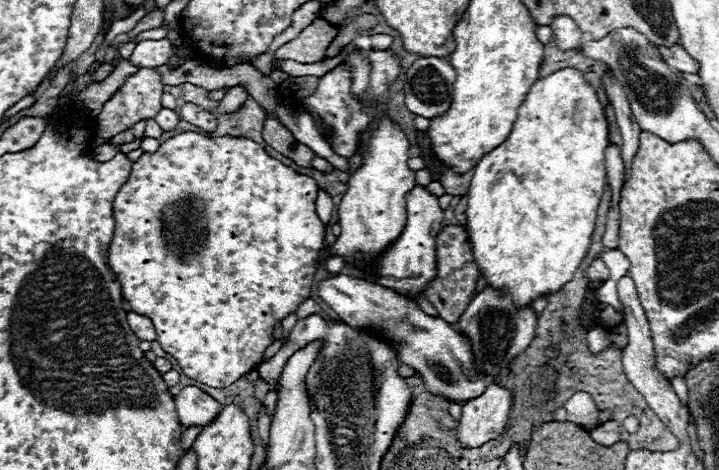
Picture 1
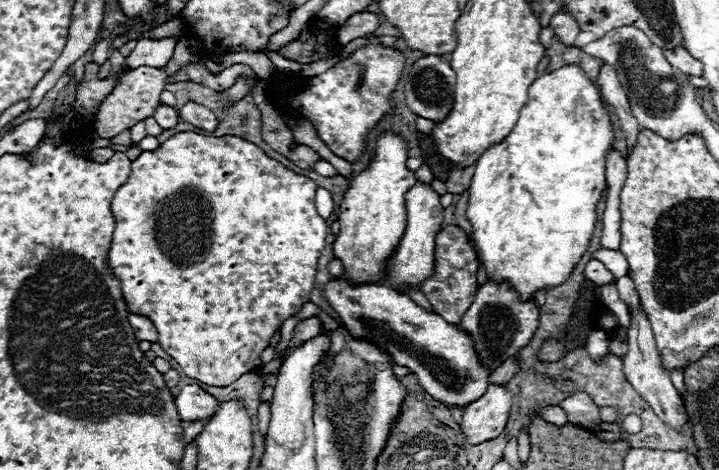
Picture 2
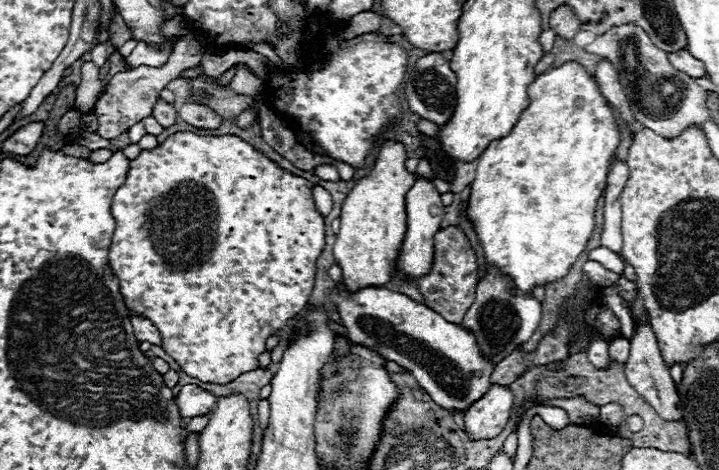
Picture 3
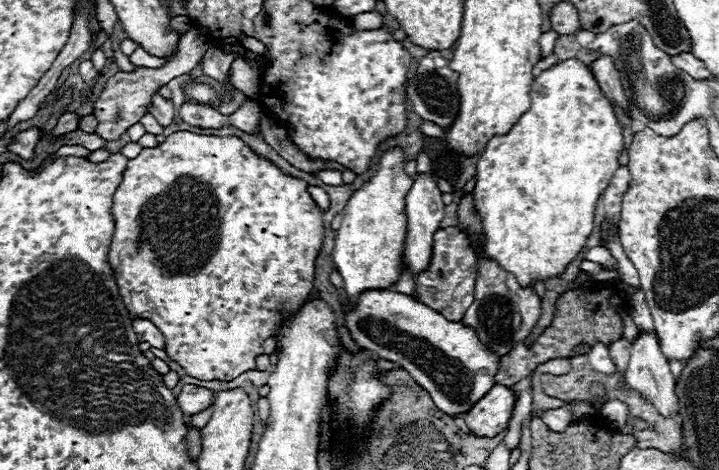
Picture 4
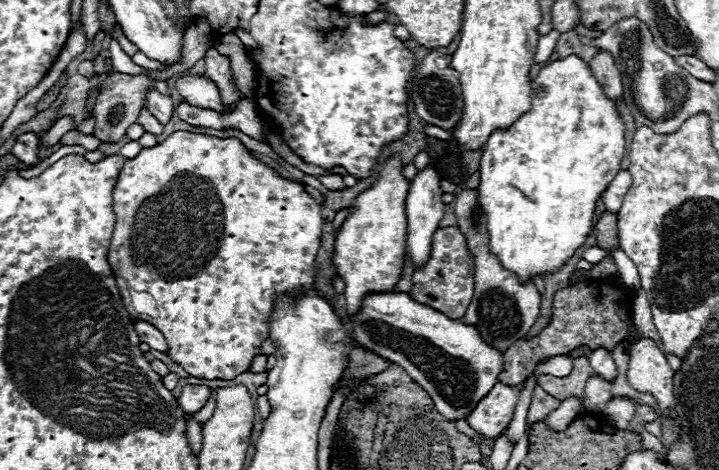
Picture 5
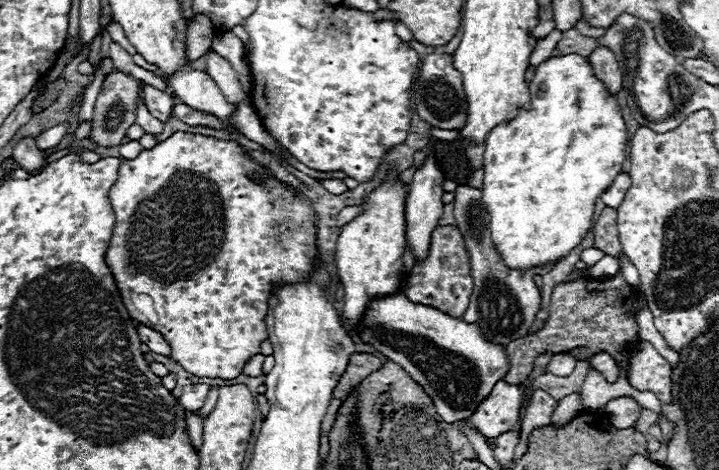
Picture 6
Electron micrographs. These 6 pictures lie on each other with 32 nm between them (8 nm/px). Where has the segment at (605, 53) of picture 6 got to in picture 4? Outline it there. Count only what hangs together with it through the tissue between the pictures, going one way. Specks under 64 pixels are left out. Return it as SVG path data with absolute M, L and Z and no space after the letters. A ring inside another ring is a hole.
M600 56L592 62L592 74L596 78L596 82L600 84L604 96L614 102L616 106L622 106L626 108L628 102L626 102L626 96L624 96L624 90L622 90L622 82L620 82L620 74L612 62L610 56Z

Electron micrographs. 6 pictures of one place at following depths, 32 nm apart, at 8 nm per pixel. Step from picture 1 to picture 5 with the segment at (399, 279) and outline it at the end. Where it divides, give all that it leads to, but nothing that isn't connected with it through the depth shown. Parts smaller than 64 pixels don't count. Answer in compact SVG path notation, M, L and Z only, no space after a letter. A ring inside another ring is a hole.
M430 164L428 168L420 170L408 190L406 196L406 254L412 258L414 266L422 266L428 256L430 256L430 246L432 246L432 234L438 228L438 222L444 216L444 202L442 202L442 188L440 188L440 174L438 170Z

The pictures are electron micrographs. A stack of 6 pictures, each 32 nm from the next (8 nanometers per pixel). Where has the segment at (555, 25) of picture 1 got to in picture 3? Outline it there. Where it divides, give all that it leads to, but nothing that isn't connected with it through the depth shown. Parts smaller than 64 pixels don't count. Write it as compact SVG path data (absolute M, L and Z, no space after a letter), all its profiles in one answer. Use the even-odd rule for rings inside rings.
M566 4L558 6L552 14L550 14L550 28L562 36L562 38L574 38L580 32L580 24L578 18L574 14L574 10Z

